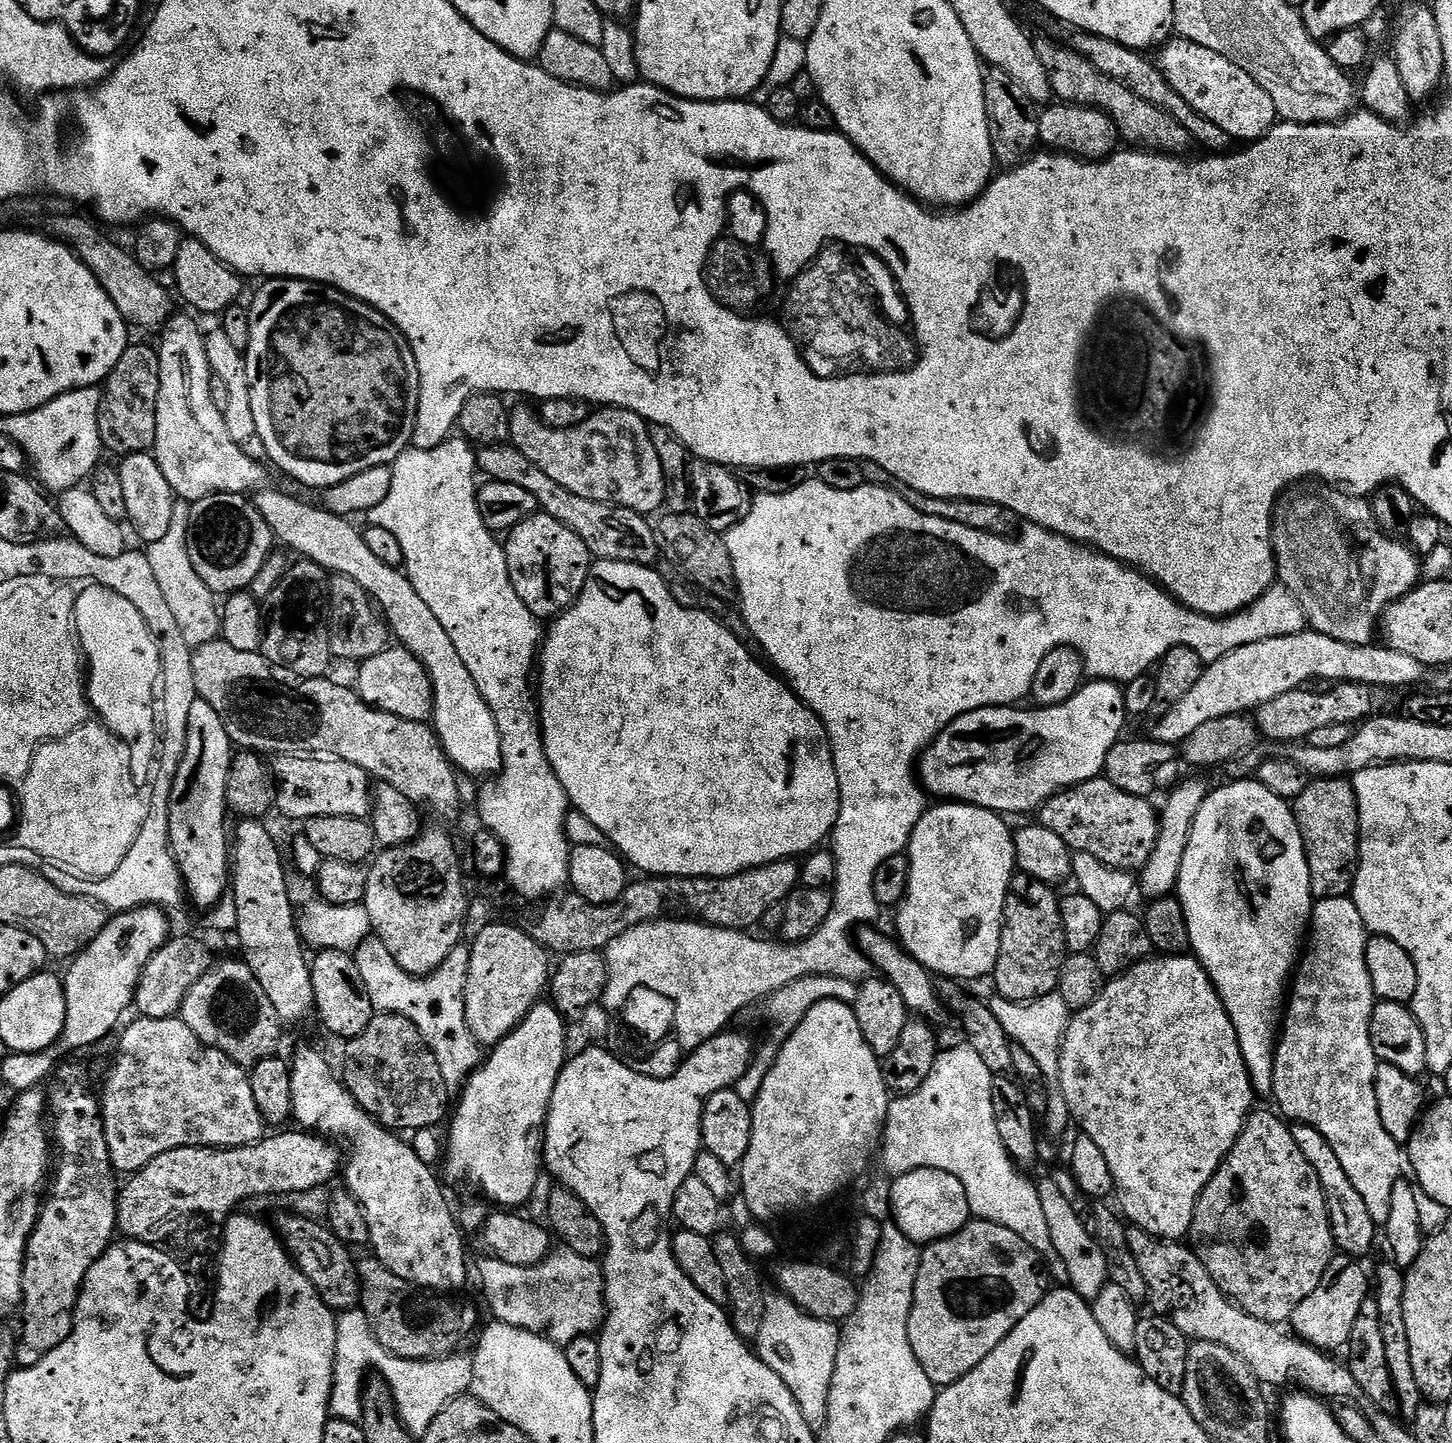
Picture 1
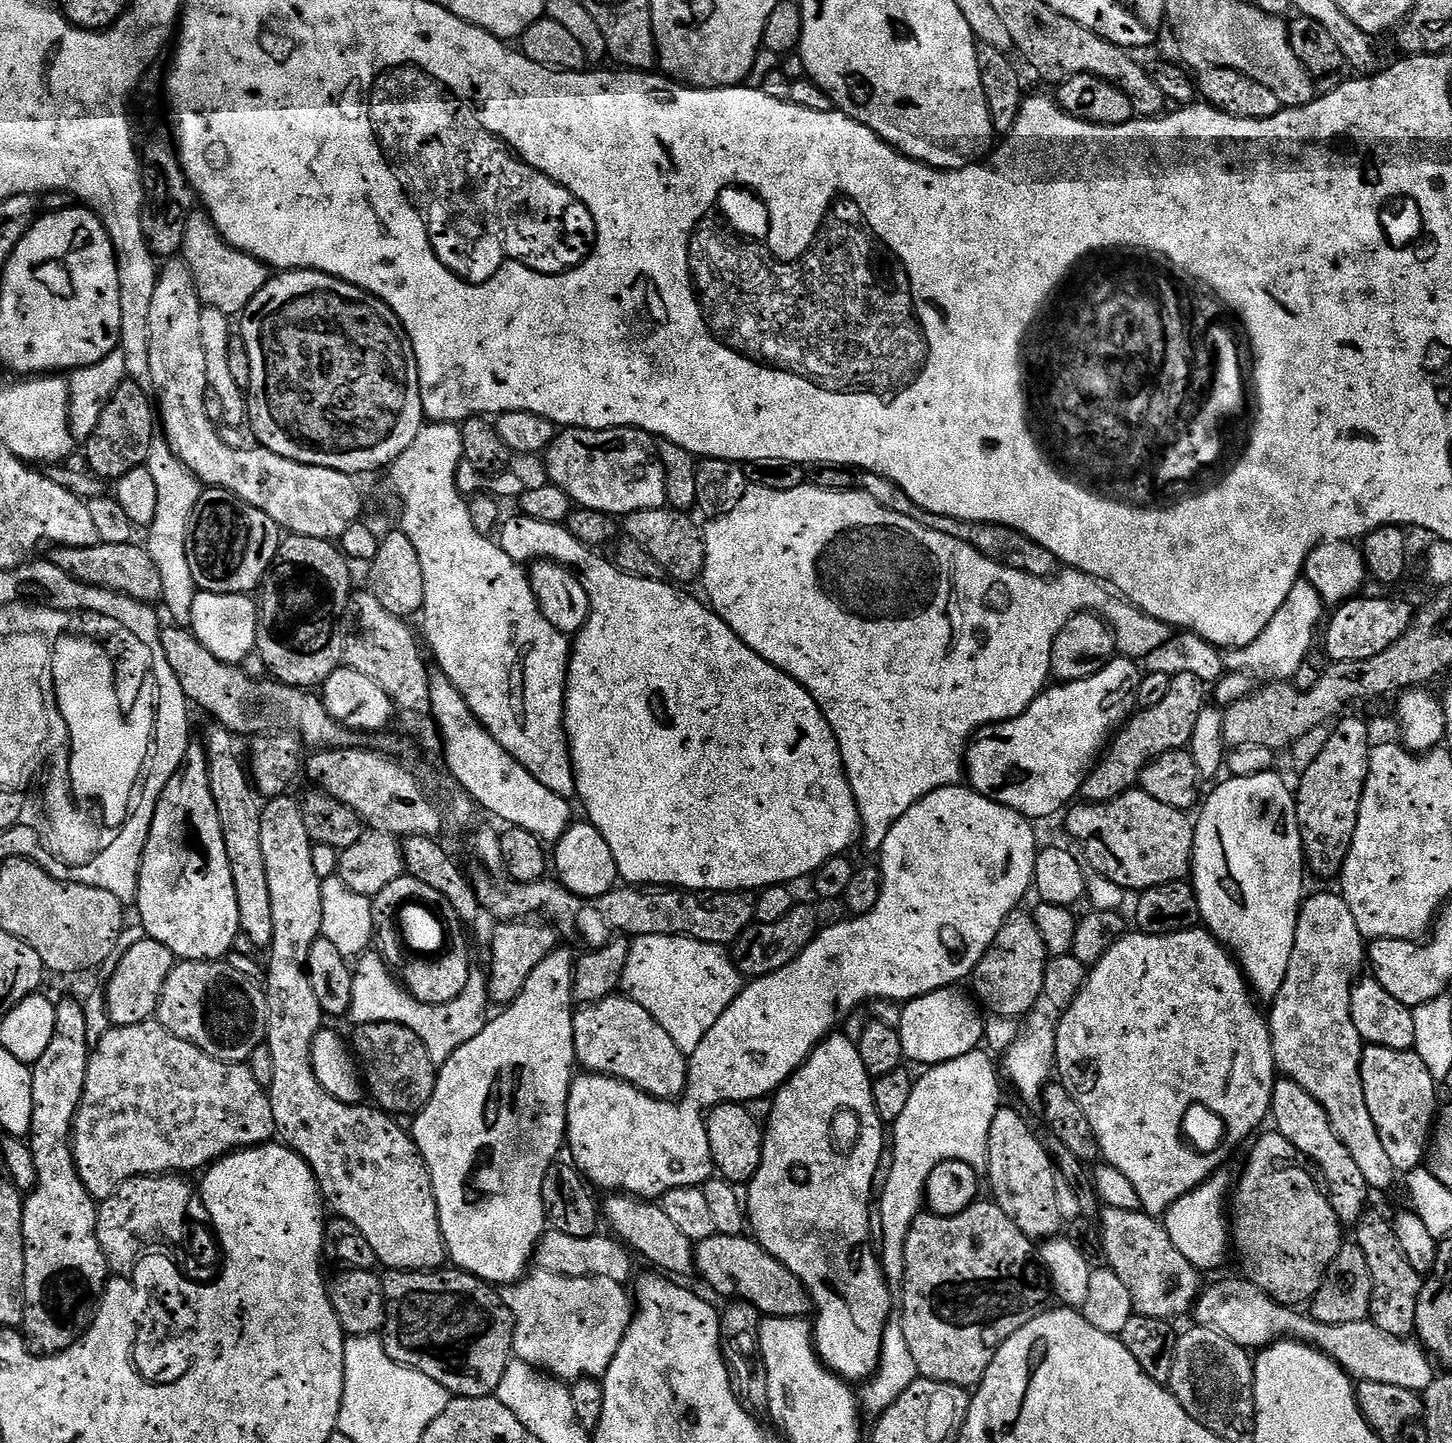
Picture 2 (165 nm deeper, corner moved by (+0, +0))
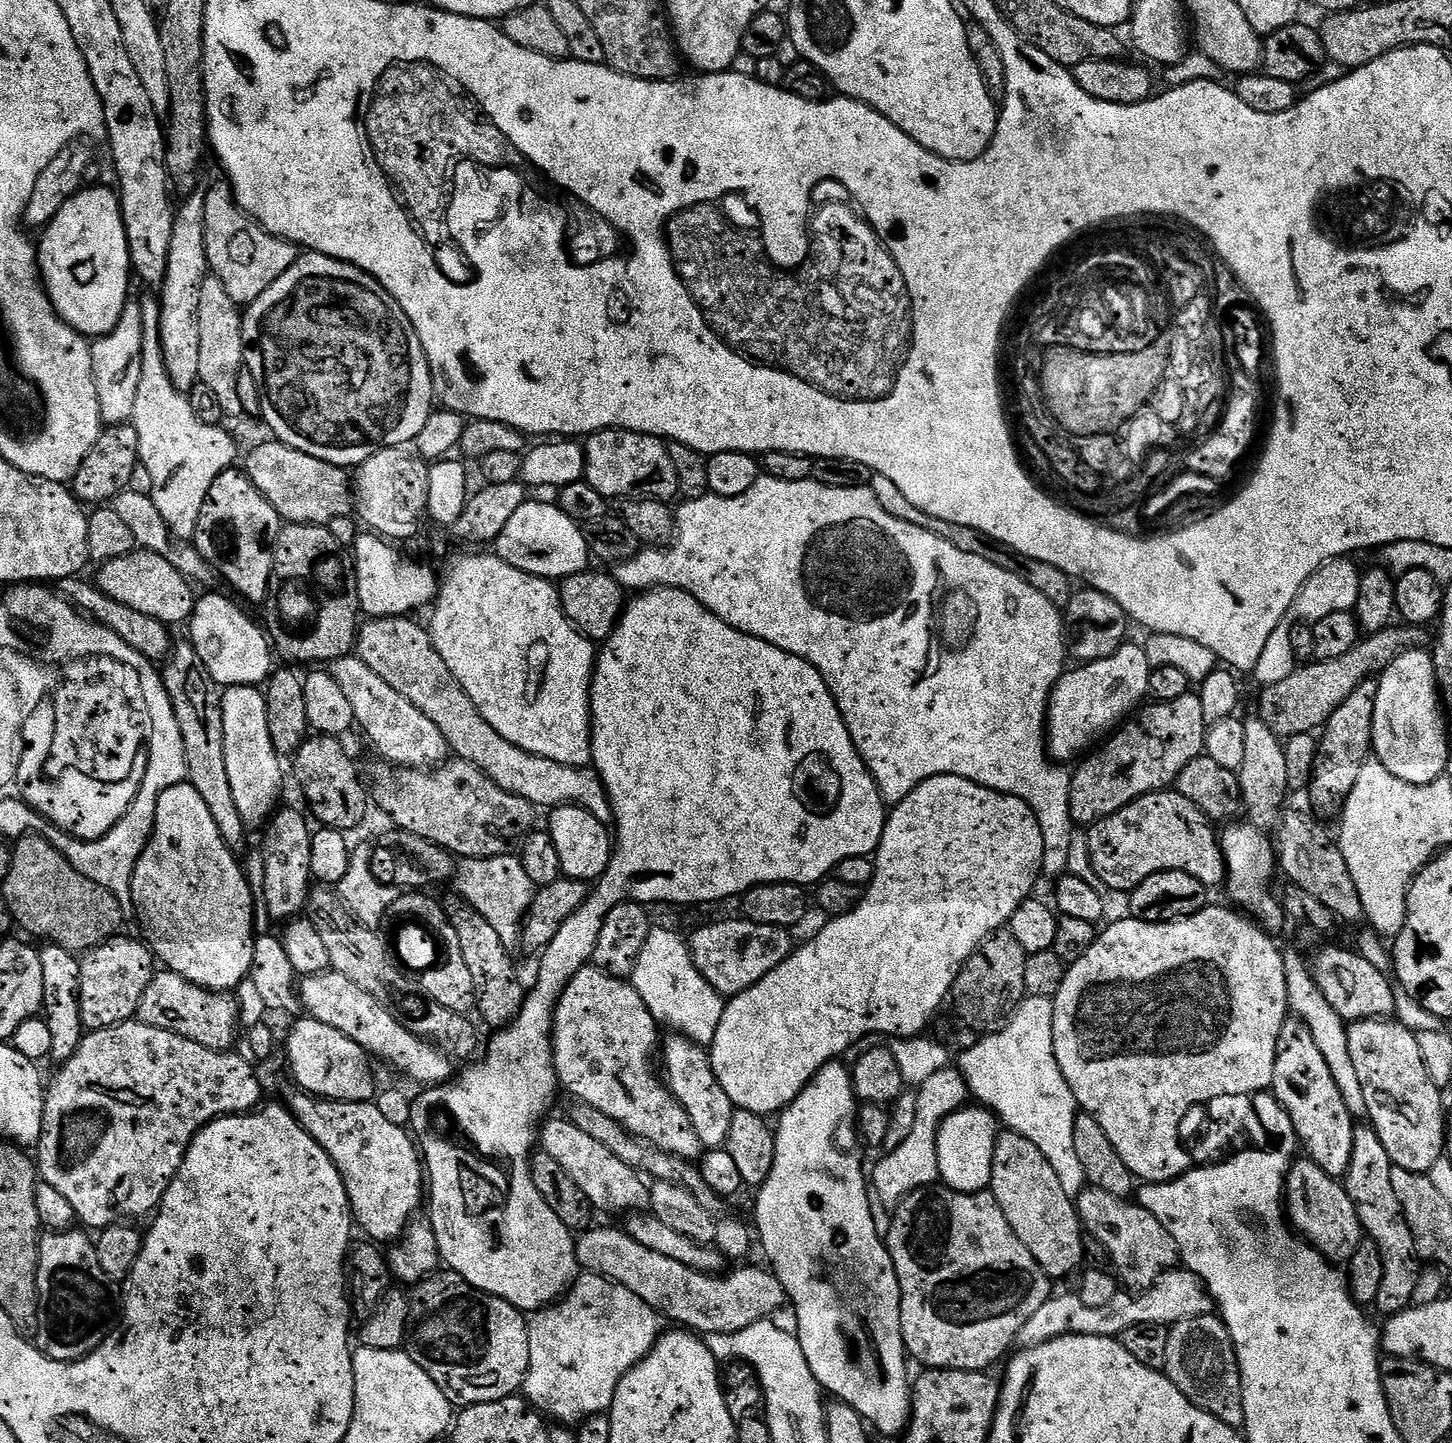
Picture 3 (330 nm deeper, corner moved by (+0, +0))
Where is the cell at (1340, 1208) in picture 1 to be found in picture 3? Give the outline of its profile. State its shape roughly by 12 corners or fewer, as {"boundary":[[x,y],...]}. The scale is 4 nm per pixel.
{"boundary":[[1301,1020],[1278,1034],[1270,1092],[1303,1155],[1343,1178],[1357,1125]]}

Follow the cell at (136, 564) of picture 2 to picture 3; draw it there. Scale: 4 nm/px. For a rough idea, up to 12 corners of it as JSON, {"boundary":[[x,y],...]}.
{"boundary":[[162,554],[105,560],[94,577],[114,602],[187,625],[193,585]]}

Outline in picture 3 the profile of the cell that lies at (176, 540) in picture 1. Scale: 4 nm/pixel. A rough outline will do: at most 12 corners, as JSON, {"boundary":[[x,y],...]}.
{"boundary":[[141,299],[142,382],[131,426],[151,498],[195,541],[236,440],[170,382],[159,301]]}

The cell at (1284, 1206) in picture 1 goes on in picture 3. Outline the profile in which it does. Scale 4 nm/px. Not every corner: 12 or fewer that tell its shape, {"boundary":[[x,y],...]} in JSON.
{"boundary":[[1297,1159],[1287,1223],[1325,1260],[1348,1262],[1360,1219],[1337,1177]]}

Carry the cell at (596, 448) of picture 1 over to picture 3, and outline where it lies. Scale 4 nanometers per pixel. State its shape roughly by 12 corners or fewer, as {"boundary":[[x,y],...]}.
{"boundary":[[623,430],[583,441],[584,480],[610,502],[672,502],[668,444]]}

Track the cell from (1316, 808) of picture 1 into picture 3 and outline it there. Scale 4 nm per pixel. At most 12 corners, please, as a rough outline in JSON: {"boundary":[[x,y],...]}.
{"boundary":[[1379,679],[1330,717],[1306,797],[1335,821],[1373,755]]}

